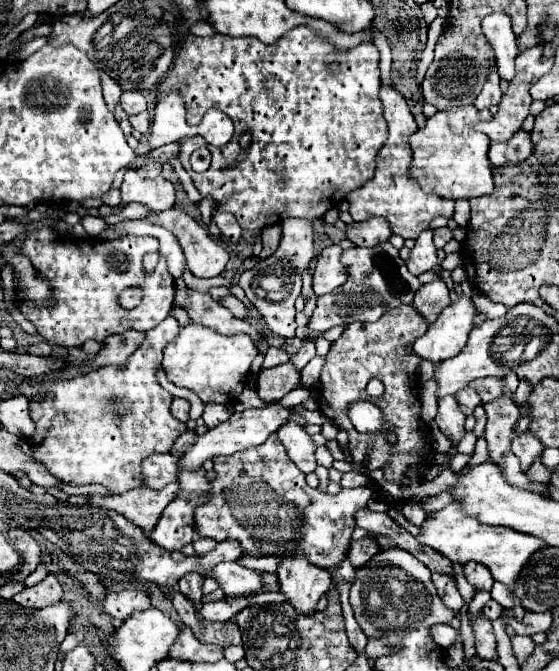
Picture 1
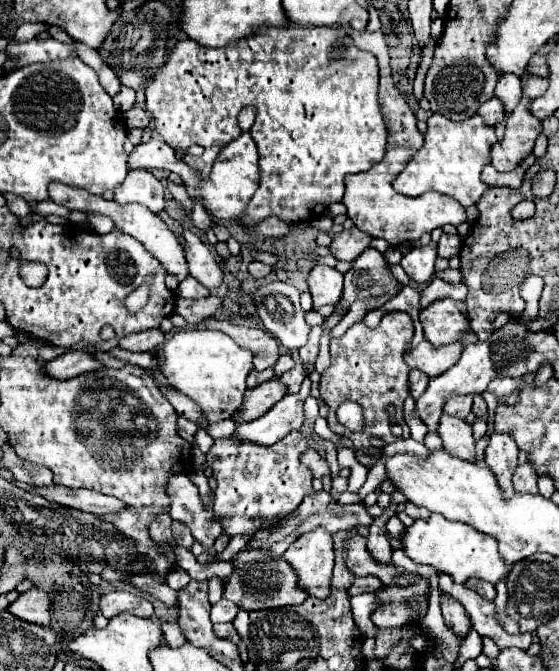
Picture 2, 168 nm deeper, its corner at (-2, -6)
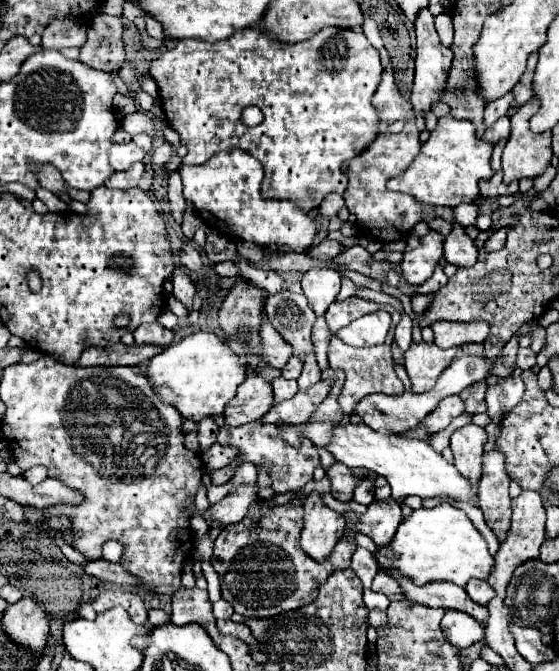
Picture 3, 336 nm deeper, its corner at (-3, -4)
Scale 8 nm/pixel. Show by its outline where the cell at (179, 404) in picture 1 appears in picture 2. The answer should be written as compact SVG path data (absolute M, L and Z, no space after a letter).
M178 417L178 435L180 435L182 439L186 439L188 443L194 443L196 431L198 431L196 423L188 423L184 417Z

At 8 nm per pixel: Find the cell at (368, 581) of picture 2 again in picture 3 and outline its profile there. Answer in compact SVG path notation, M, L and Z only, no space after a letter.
M377 573L377 575L375 575L371 589L377 591L377 593L387 595L391 601L401 601L401 599L405 599L401 587L397 585L397 581L395 581L393 577L387 577L385 573Z

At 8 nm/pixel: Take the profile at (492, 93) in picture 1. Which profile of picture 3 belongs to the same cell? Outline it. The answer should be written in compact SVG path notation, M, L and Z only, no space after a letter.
M501 117L497 123L493 123L489 129L485 129L485 135L483 139L485 141L491 141L491 143L497 143L499 139L503 137L509 137L509 117Z

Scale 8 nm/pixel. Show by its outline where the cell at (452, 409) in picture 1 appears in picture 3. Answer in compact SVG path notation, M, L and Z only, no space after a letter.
M475 423L463 425L455 429L451 435L451 451L455 457L455 467L473 483L477 483L481 477L485 441L487 441L485 429Z

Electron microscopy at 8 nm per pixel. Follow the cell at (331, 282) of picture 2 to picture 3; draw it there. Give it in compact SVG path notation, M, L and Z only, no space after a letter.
M309 269L303 273L303 293L315 315L323 315L341 289L341 275L335 269Z

